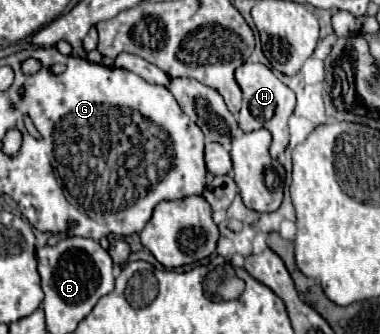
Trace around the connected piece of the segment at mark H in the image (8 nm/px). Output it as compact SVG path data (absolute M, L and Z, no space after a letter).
M246 61L236 69L236 83L240 85L244 93L242 109L238 113L238 125L242 131L256 131L256 129L268 129L272 133L272 157L278 157L284 153L288 145L288 117L294 111L296 97L294 93L262 63L250 63Z

